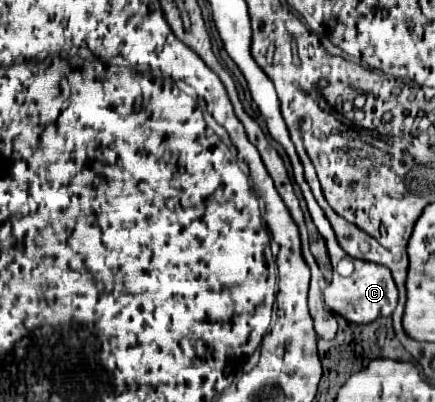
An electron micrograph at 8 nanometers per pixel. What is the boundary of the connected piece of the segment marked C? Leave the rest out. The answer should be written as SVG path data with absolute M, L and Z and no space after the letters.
M353 260L353 264L355 270L349 278L333 276L331 284L325 290L325 304L331 308L331 312L343 316L353 324L369 324L379 316L391 316L399 298L391 272L381 264L371 264L363 260Z

